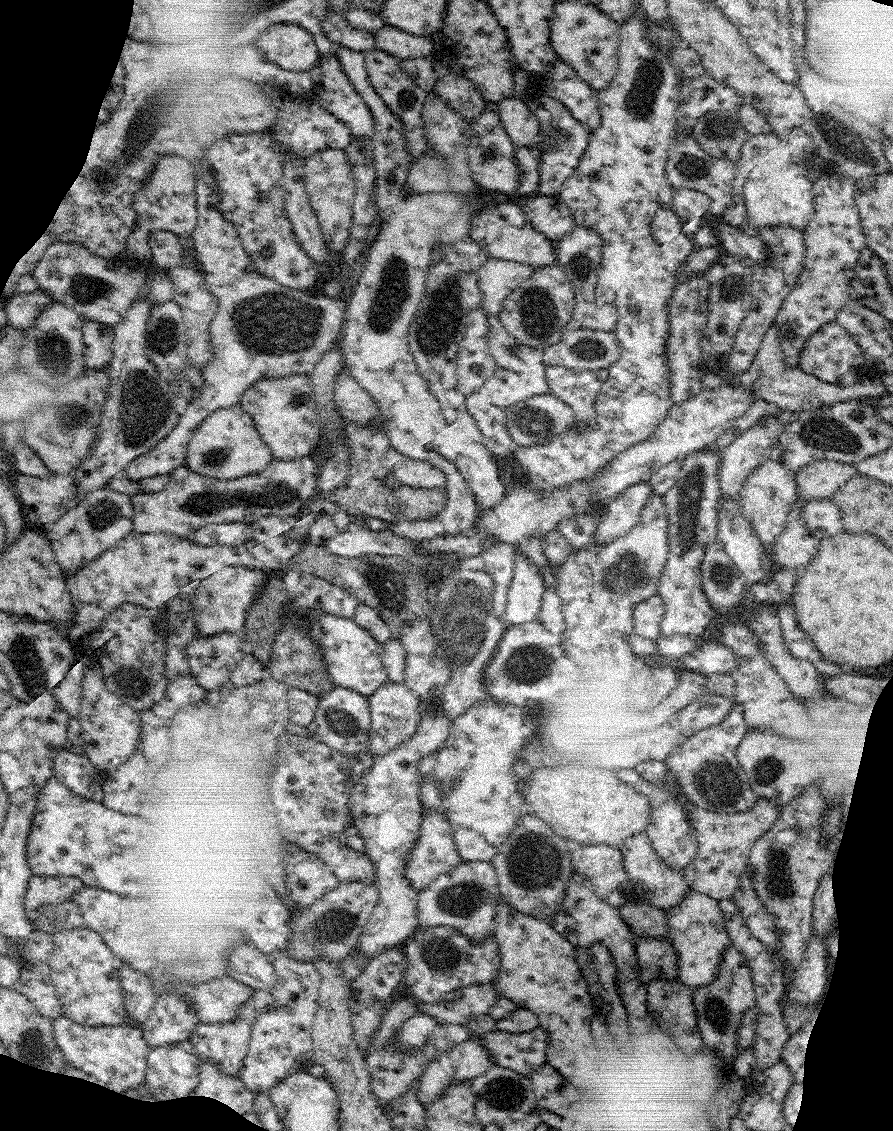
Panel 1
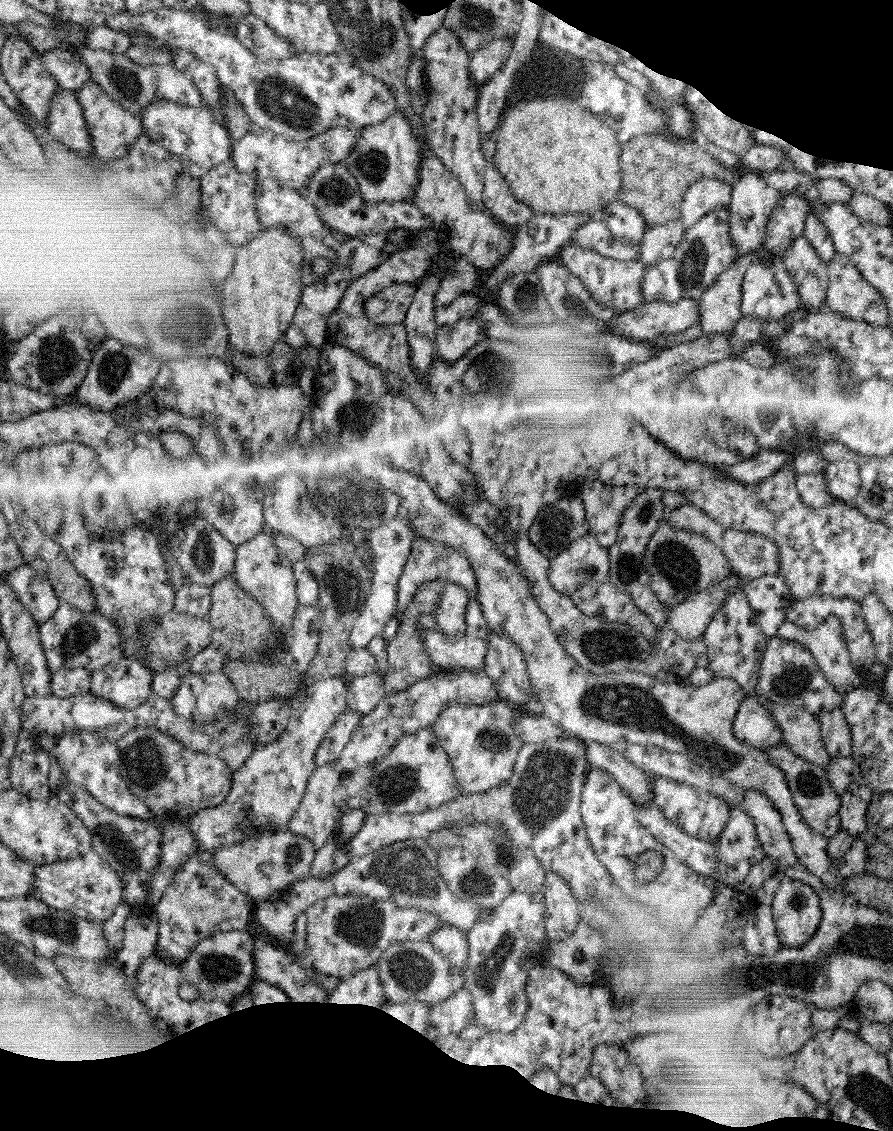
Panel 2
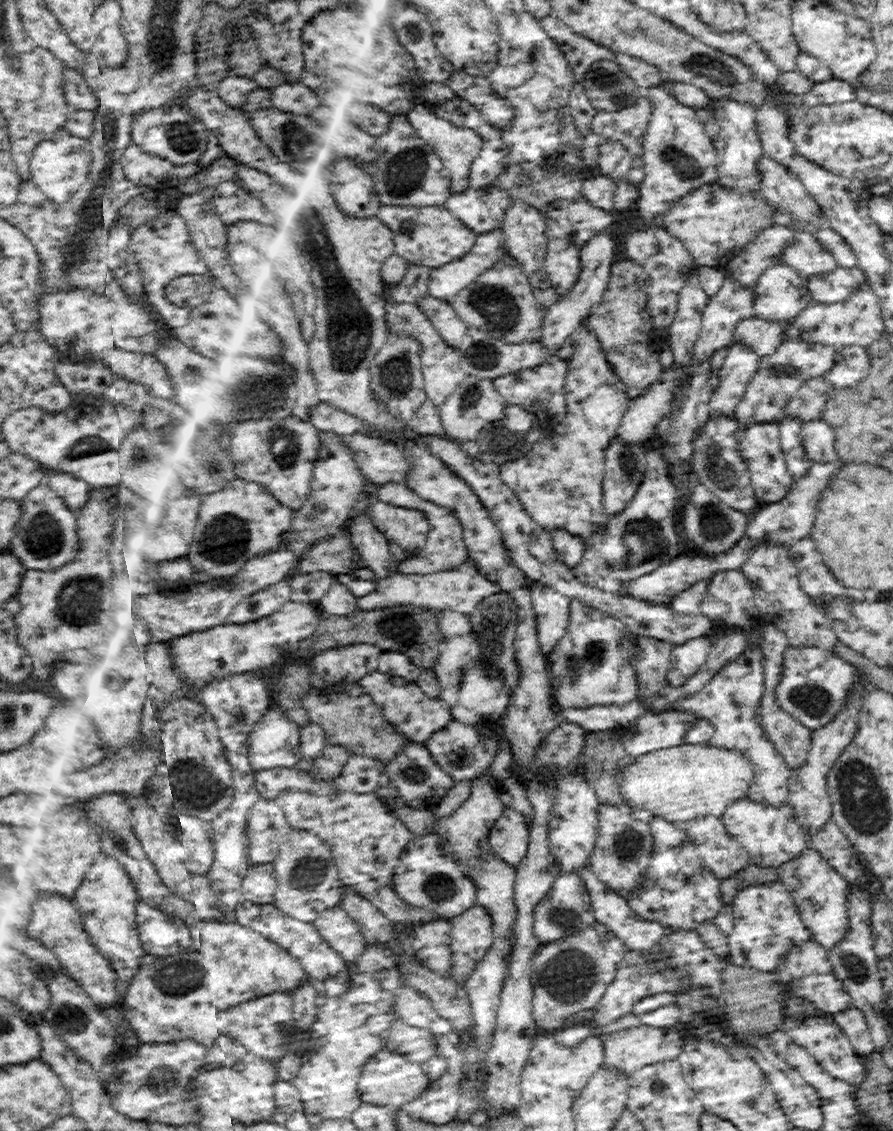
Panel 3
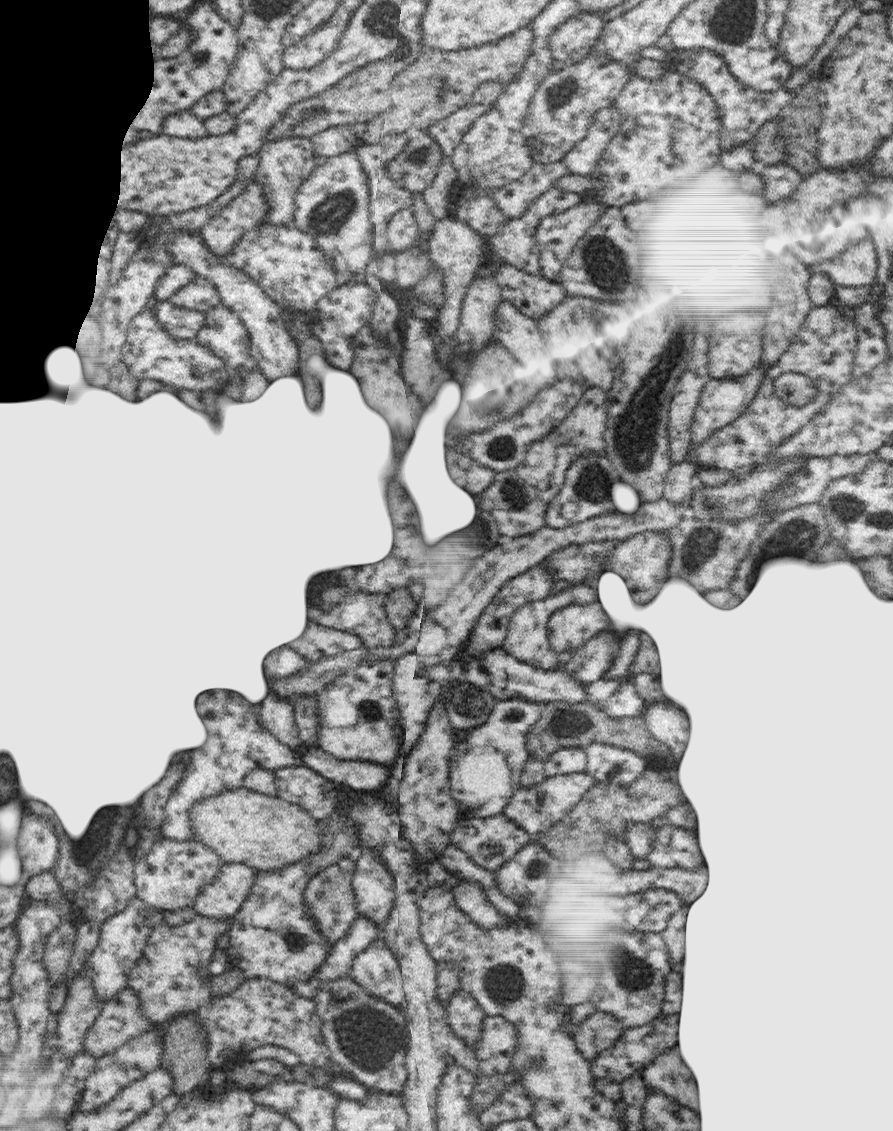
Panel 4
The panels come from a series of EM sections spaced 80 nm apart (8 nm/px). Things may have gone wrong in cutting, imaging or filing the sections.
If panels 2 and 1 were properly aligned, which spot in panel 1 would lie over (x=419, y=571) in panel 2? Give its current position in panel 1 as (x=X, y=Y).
(x=430, y=523)

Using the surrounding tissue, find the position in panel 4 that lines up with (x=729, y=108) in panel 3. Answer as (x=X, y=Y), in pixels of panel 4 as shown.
(x=286, y=153)

